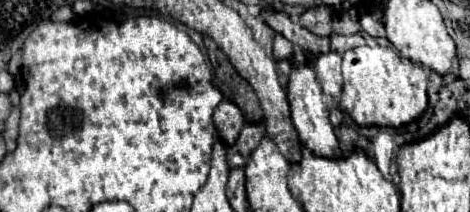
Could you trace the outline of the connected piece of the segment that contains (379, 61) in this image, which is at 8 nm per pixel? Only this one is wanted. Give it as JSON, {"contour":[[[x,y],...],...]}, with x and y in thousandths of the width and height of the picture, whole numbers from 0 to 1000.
{"contour":[[[770,151],[755,160],[774,179],[774,208],[723,255],[730,358],[723,509],[770,594],[851,594],[889,557],[911,500],[911,358],[902,349],[898,311],[855,274],[834,226],[800,226],[798,264],[798,184]]]}

